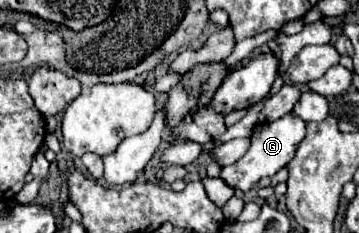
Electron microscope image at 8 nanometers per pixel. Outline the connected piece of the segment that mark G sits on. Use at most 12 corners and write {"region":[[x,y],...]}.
{"region":[[293,111],[259,123],[249,151],[221,169],[247,193],[295,155],[305,121]]}

